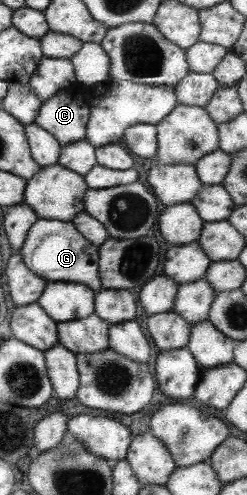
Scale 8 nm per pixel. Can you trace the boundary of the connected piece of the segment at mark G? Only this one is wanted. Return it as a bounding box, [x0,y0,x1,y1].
[17,218,101,293]

